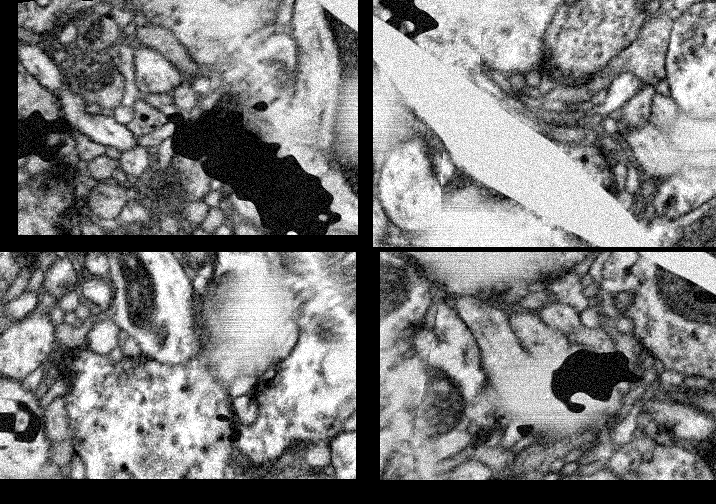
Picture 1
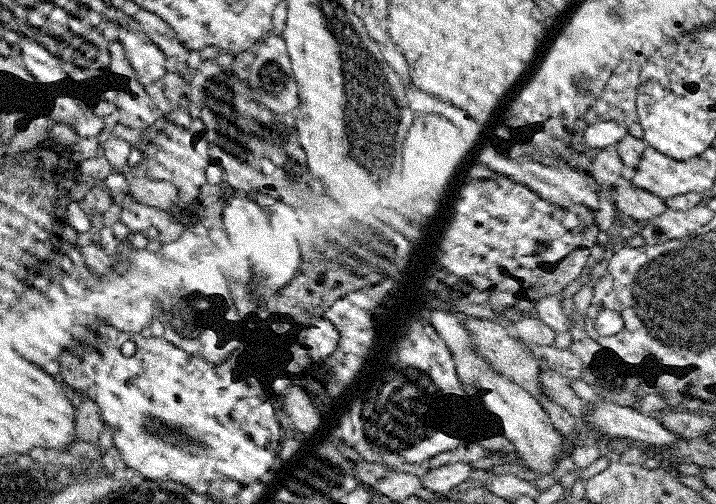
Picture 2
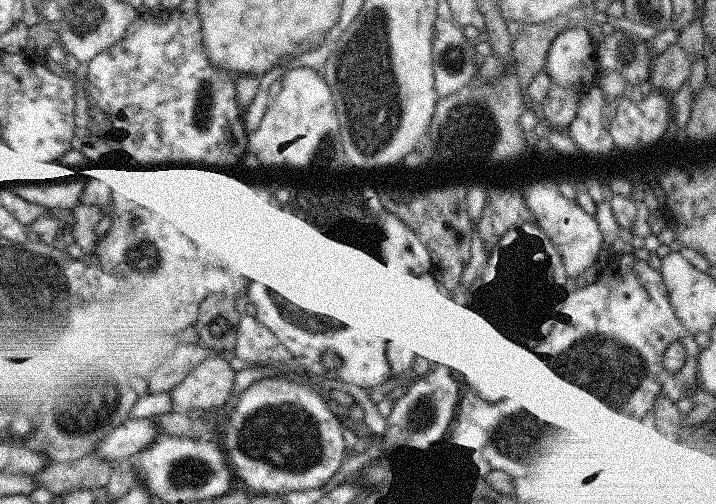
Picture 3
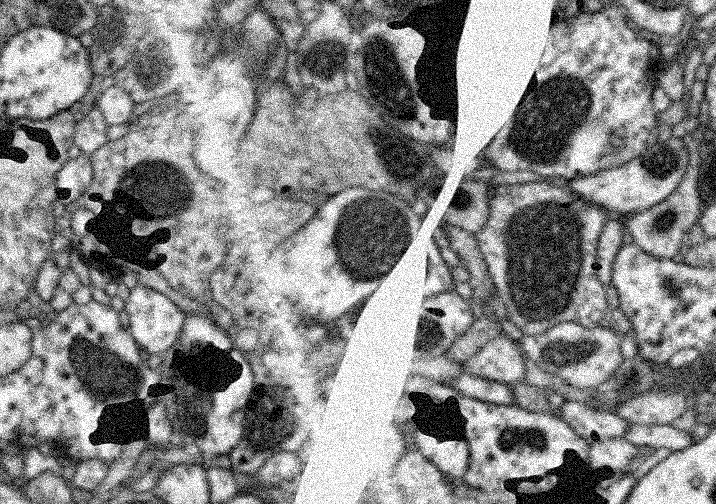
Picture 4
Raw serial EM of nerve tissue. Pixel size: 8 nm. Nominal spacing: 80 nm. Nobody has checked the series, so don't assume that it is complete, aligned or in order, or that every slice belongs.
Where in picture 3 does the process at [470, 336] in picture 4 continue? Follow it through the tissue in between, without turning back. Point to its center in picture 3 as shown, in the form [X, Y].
[186, 357]

